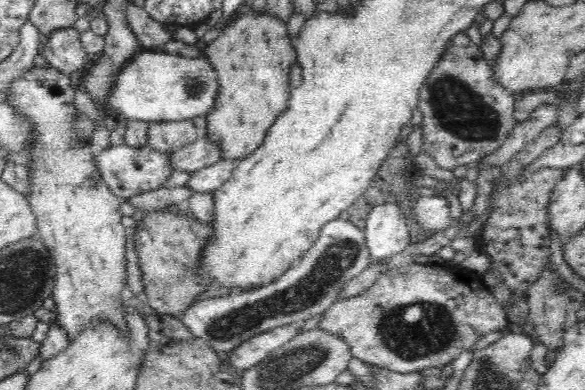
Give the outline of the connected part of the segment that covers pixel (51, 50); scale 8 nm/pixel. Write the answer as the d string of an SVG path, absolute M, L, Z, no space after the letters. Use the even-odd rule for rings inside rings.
M61 28L51 32L44 47L43 56L50 67L62 74L80 73L89 56L81 43L81 33L73 28Z

